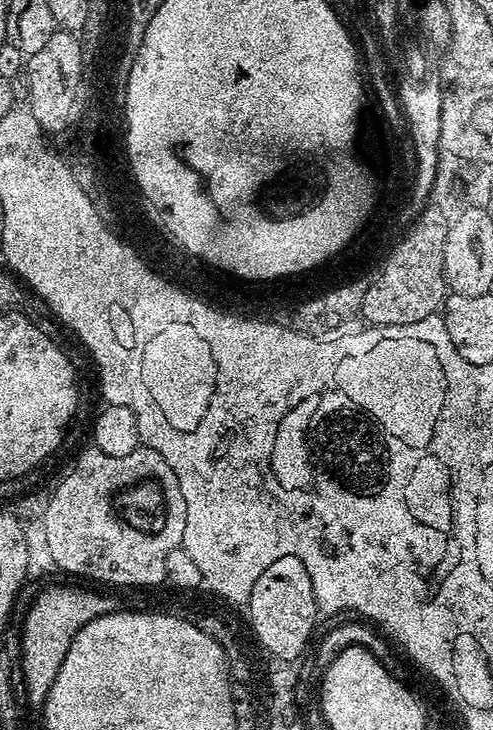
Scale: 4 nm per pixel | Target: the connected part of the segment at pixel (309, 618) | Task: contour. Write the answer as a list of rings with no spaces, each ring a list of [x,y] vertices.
[[[297,556],[278,558],[262,570],[256,592],[253,592],[252,612],[257,632],[273,651],[283,656],[305,655],[304,647],[316,628],[318,609],[314,586],[310,586],[310,574],[306,574],[306,566],[302,566]]]

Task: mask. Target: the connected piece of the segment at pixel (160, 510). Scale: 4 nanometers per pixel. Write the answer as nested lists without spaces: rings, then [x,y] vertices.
[[[88,446],[84,453],[79,453],[75,457],[79,463],[72,476],[66,478],[60,476],[63,483],[53,500],[48,512],[48,543],[51,544],[52,554],[56,568],[61,572],[73,572],[76,576],[89,576],[92,580],[101,580],[104,584],[129,584],[132,588],[144,588],[147,584],[165,583],[166,558],[170,550],[181,547],[184,542],[184,531],[186,530],[186,498],[182,498],[182,486],[178,486],[178,478],[174,470],[170,470],[170,465],[166,463],[166,458],[158,454],[152,448],[138,447],[130,454],[125,454],[122,458],[110,458],[110,454],[102,454],[94,446]]]

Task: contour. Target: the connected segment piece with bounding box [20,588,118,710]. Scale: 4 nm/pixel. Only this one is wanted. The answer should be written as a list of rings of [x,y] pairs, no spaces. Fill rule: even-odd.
[[[48,588],[37,594],[36,601],[28,608],[28,613],[22,616],[20,629],[24,695],[27,702],[32,703],[29,705],[33,709],[43,709],[50,694],[50,686],[54,686],[54,678],[58,678],[58,670],[62,670],[66,650],[70,650],[70,642],[74,642],[74,634],[78,634],[78,630],[82,630],[86,622],[94,622],[94,618],[117,611],[117,608],[114,597],[91,592],[88,588]]]

